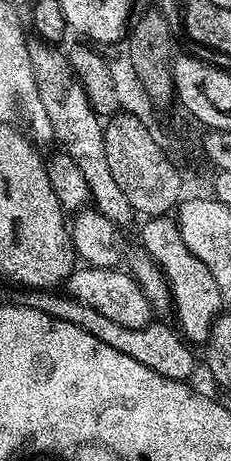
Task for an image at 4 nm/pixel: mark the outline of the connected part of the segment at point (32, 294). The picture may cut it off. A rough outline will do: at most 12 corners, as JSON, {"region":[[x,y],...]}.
{"region":[[23,290],[19,304],[74,323],[172,381],[194,371],[171,325],[130,328],[69,294]]}

